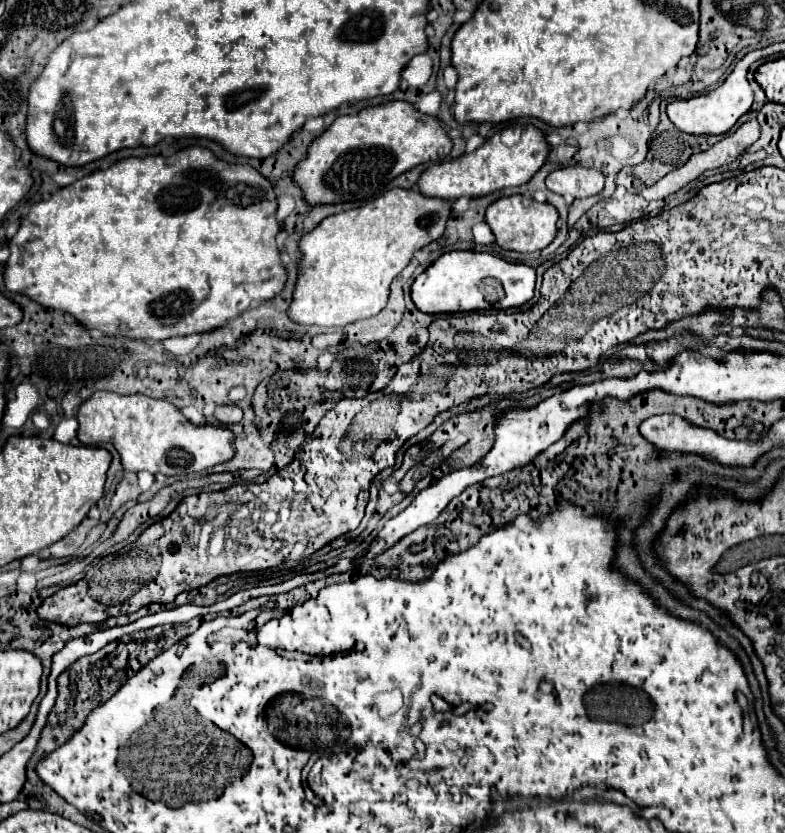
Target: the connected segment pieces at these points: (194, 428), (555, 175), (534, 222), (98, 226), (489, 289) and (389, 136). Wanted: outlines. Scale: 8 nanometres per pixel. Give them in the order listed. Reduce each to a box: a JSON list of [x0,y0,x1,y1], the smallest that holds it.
[[76,391,234,475],[546,167,604,197],[486,195,558,253],[4,147,286,341],[412,251,536,313],[292,101,452,207]]

